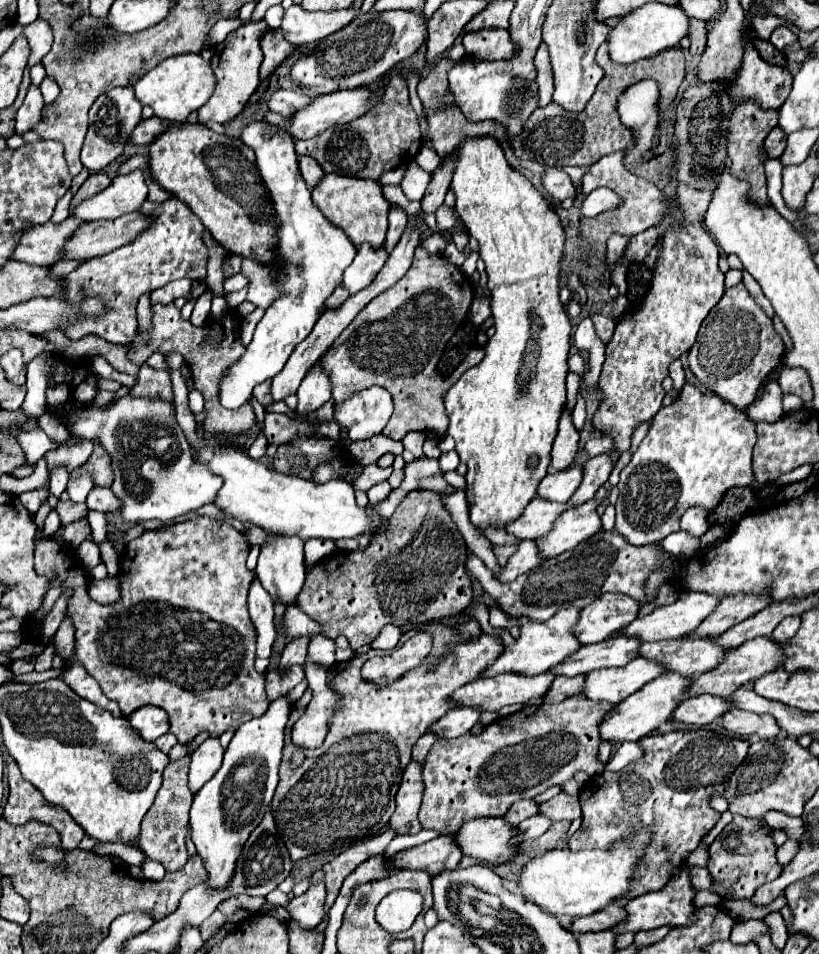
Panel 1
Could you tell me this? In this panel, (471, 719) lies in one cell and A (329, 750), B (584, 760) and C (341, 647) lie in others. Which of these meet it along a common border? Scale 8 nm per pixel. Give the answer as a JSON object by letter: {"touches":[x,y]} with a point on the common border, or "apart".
{"A":{"touches":[438,718]},"B":{"touches":[455,737]},"C":"apart"}

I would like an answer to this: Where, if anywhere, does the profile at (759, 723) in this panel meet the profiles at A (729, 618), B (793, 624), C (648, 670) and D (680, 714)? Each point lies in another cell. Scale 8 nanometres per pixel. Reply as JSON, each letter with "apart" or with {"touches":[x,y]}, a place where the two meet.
{"A":"apart","B":"apart","C":"apart","D":{"touches":[724,712]}}

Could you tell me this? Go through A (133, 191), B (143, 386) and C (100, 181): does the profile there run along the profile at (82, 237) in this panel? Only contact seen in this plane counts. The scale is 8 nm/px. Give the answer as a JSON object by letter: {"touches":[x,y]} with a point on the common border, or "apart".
{"A":{"touches":[110,218]},"B":"apart","C":"apart"}

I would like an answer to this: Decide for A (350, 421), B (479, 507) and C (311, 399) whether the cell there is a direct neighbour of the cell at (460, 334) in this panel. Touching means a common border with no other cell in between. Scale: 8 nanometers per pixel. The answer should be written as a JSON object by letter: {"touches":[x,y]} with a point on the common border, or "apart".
{"A":{"touches":[369,387]},"B":{"touches":[452,386]},"C":{"touches":[327,378]}}

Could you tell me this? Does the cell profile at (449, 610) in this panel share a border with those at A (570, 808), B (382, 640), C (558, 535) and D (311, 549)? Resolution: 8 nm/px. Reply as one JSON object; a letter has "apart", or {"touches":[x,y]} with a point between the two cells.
{"A":"apart","B":{"touches":[385,625]},"C":"apart","D":{"touches":[321,559]}}

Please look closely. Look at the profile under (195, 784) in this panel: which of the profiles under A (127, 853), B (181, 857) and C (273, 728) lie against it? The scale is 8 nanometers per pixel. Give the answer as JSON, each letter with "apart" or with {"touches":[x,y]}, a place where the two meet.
{"A":"apart","B":{"touches":[187,776]},"C":{"touches":[212,776]}}

